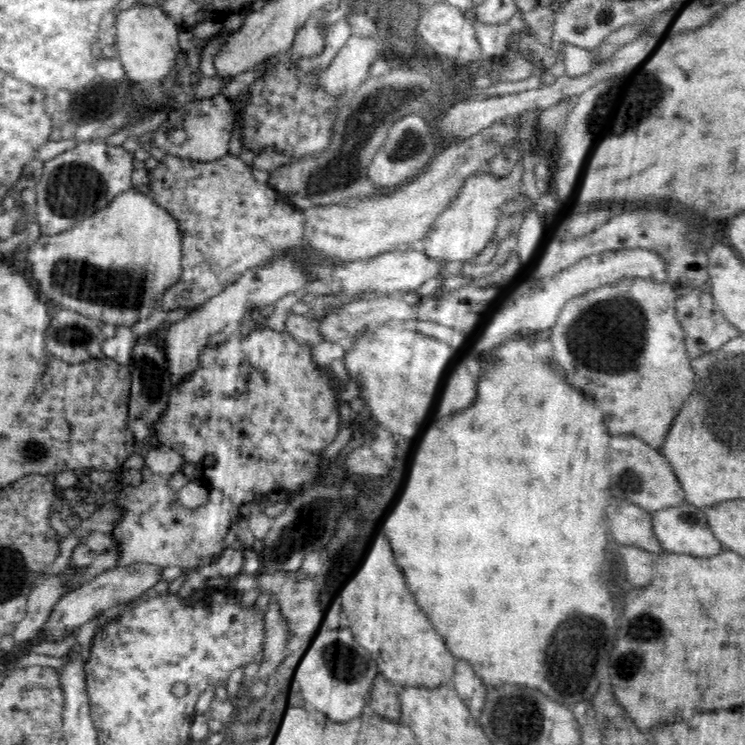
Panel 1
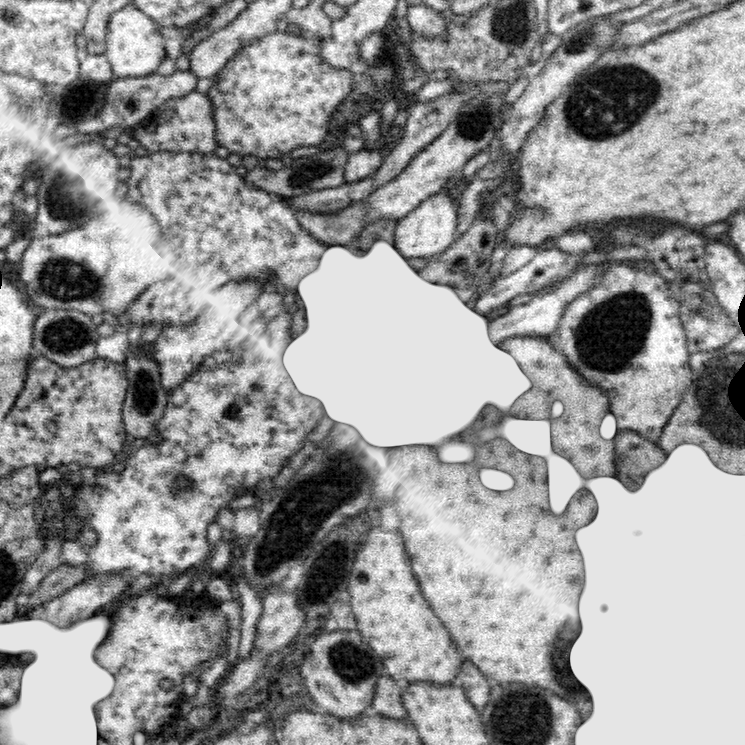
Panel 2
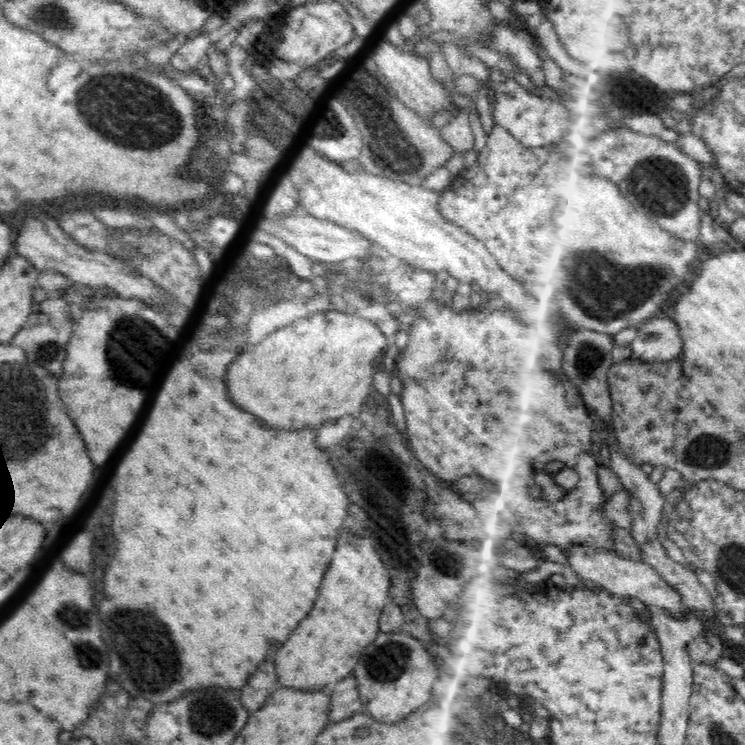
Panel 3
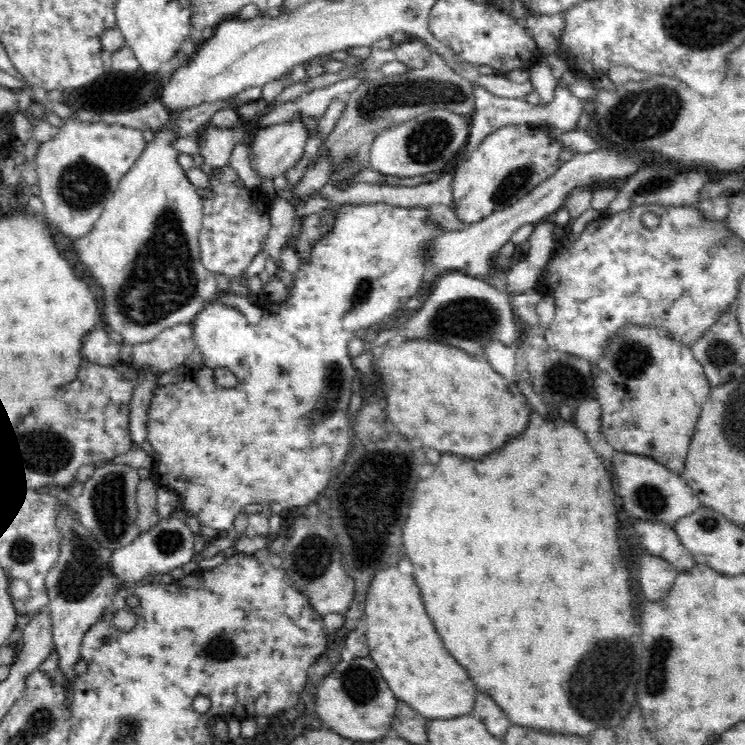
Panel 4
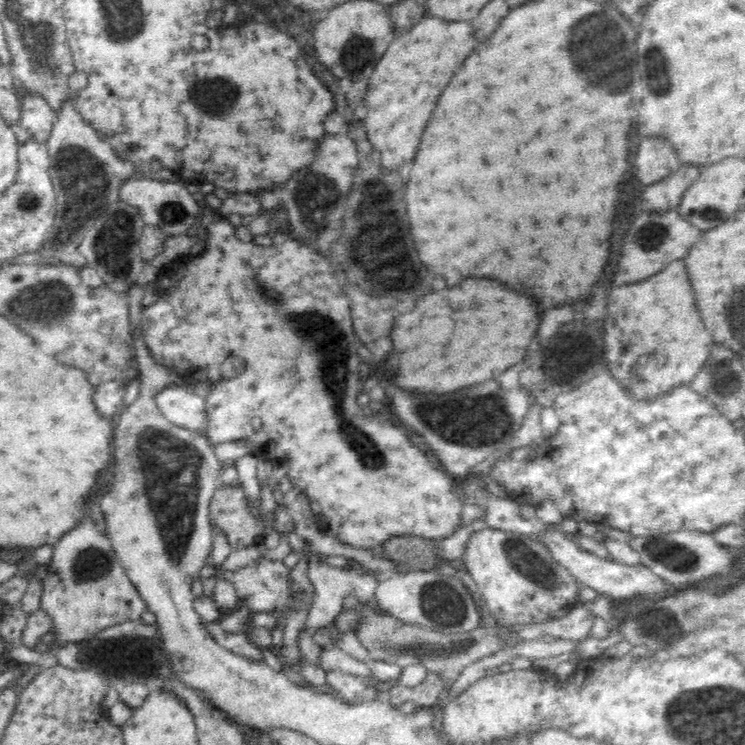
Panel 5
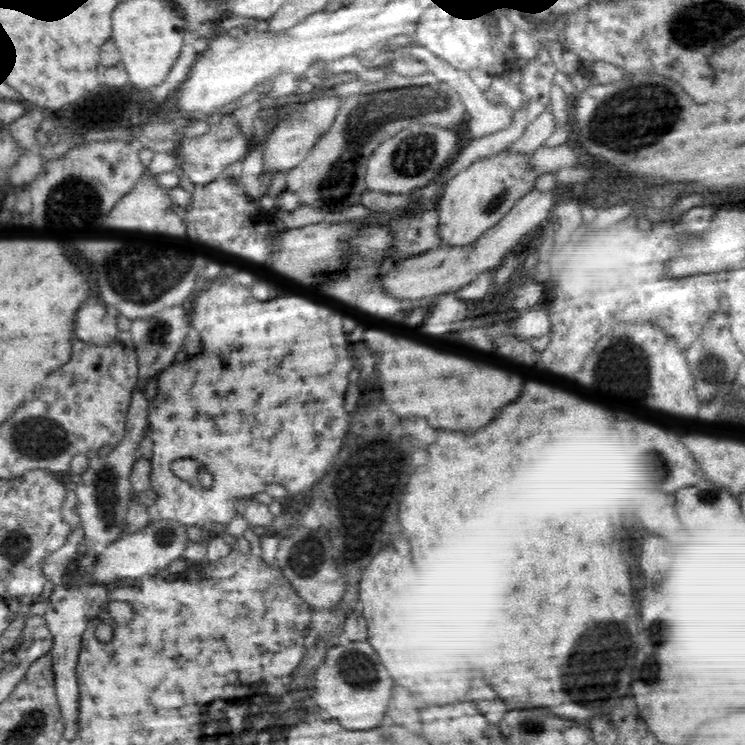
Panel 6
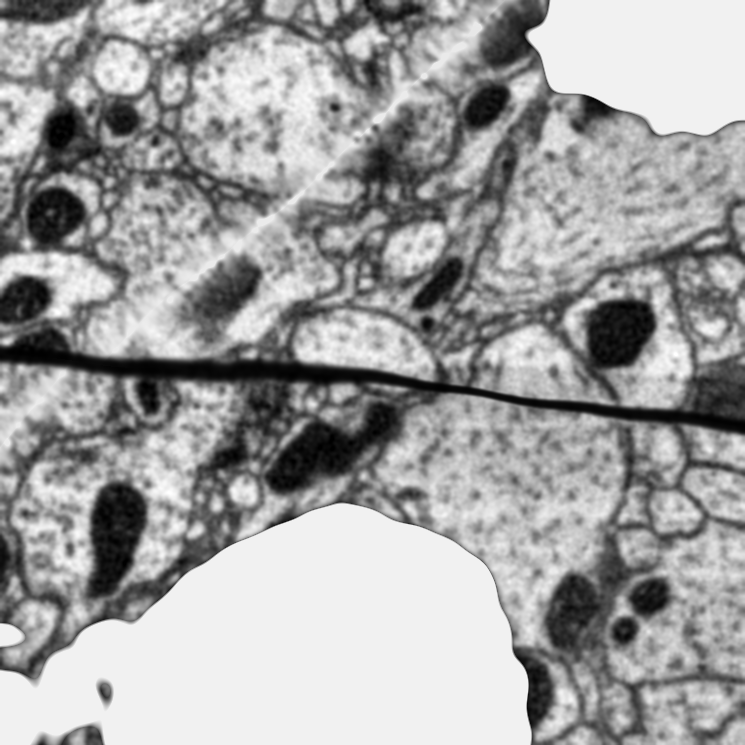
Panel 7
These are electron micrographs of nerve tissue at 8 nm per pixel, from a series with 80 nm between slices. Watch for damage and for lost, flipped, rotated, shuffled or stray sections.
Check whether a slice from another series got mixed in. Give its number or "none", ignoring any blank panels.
none

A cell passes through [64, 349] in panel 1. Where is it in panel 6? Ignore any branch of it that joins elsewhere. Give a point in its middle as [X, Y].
[94, 324]

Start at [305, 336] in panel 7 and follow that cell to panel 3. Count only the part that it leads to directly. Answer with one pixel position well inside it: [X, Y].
[321, 369]

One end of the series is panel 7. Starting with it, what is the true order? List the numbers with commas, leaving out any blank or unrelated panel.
7, 2, 1, 3, 6, 4, 5

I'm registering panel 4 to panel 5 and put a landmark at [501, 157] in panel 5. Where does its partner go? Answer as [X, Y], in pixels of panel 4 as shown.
[506, 586]

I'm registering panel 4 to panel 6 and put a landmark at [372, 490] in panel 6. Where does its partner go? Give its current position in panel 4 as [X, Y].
[369, 502]

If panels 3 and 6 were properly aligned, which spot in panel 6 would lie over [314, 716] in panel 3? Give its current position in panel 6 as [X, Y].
[428, 719]

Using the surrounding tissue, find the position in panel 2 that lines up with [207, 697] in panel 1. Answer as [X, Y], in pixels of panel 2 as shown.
[201, 695]

